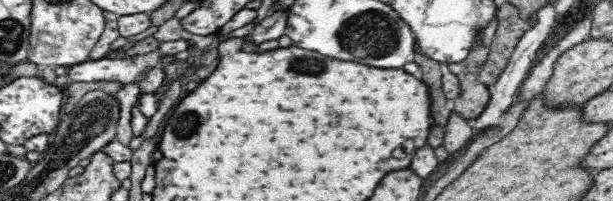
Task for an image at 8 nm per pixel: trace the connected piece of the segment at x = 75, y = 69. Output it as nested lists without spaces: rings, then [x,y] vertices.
[[[170,40],[163,42],[153,52],[146,55],[126,57],[125,59],[108,59],[104,56],[95,61],[88,60],[69,67],[68,80],[74,82],[100,82],[100,80],[118,80],[121,84],[136,82],[145,77],[148,72],[158,64],[162,54],[178,54],[178,52],[190,49],[191,45],[184,40]]]

